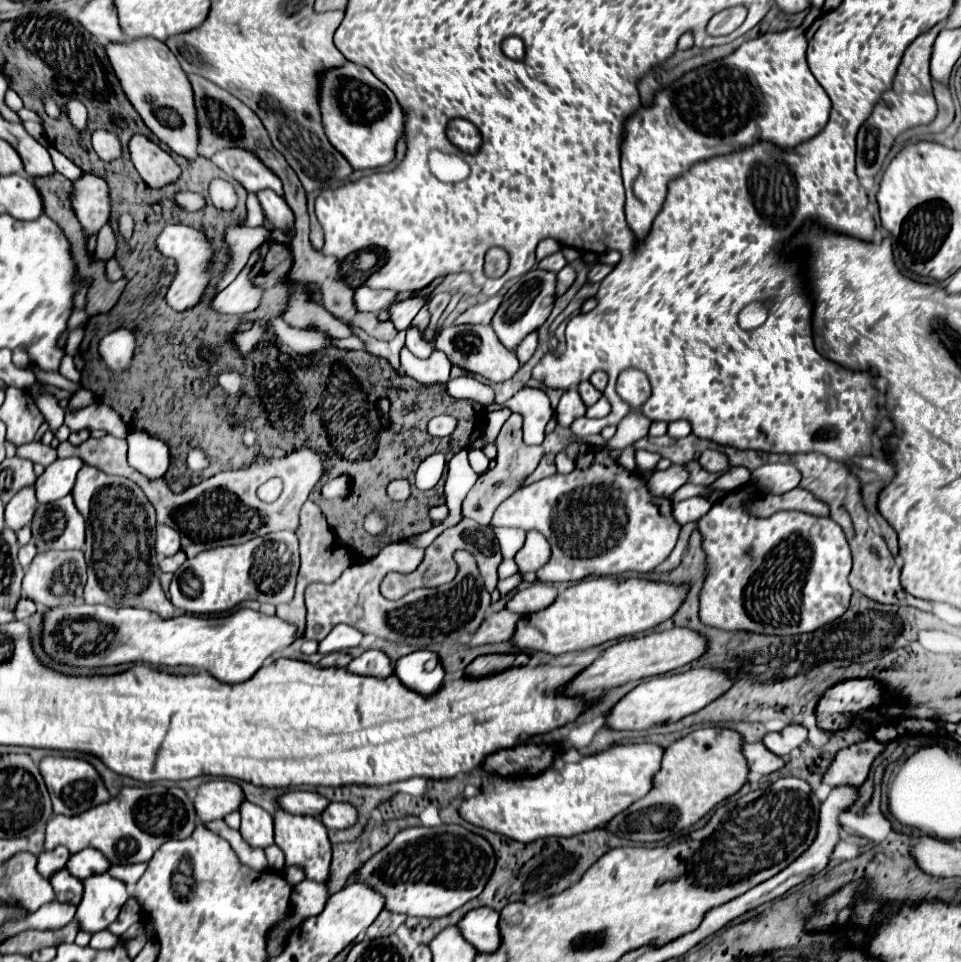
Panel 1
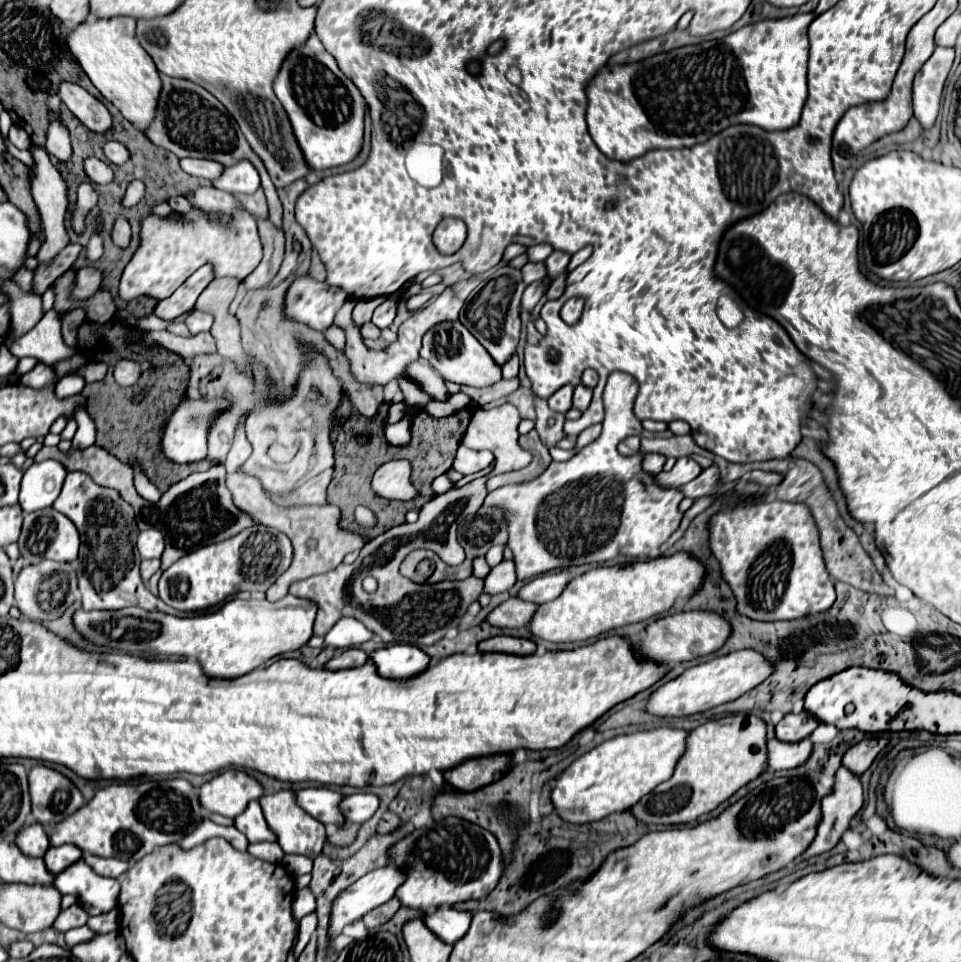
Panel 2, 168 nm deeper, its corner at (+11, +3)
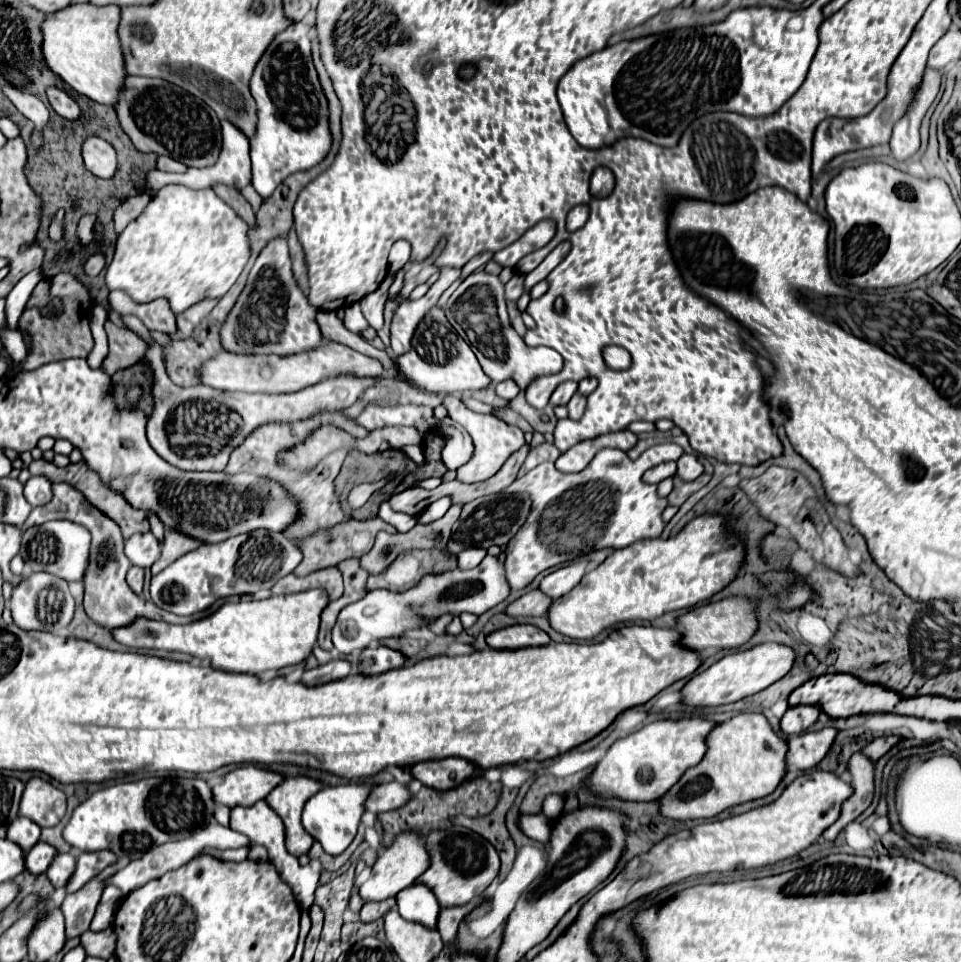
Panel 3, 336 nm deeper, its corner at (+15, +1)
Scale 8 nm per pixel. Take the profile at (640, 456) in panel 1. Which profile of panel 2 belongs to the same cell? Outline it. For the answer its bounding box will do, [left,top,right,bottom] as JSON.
[643,453,667,475]

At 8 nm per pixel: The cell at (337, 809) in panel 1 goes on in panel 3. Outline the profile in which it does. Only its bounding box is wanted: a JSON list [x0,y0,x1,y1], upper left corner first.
[365,781,409,813]

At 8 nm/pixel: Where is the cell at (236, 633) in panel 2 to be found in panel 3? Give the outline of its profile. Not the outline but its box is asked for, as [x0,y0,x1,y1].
[111,589,327,675]

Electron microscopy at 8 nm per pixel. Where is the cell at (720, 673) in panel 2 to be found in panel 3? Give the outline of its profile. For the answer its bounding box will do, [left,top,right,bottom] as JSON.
[681,643,795,707]

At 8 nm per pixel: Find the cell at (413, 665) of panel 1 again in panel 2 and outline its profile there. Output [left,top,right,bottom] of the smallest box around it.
[369,645,429,679]

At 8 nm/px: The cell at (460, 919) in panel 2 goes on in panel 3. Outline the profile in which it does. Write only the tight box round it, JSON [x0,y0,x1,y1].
[395,885,441,929]

